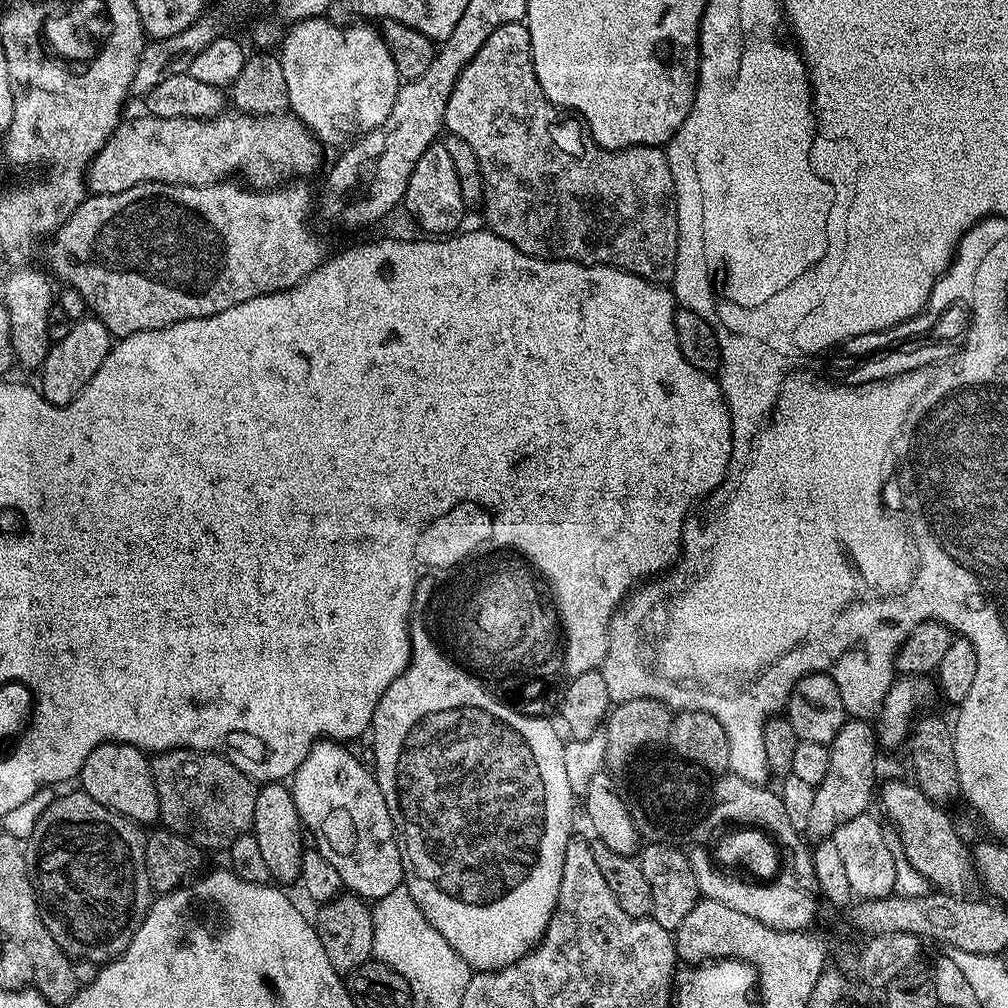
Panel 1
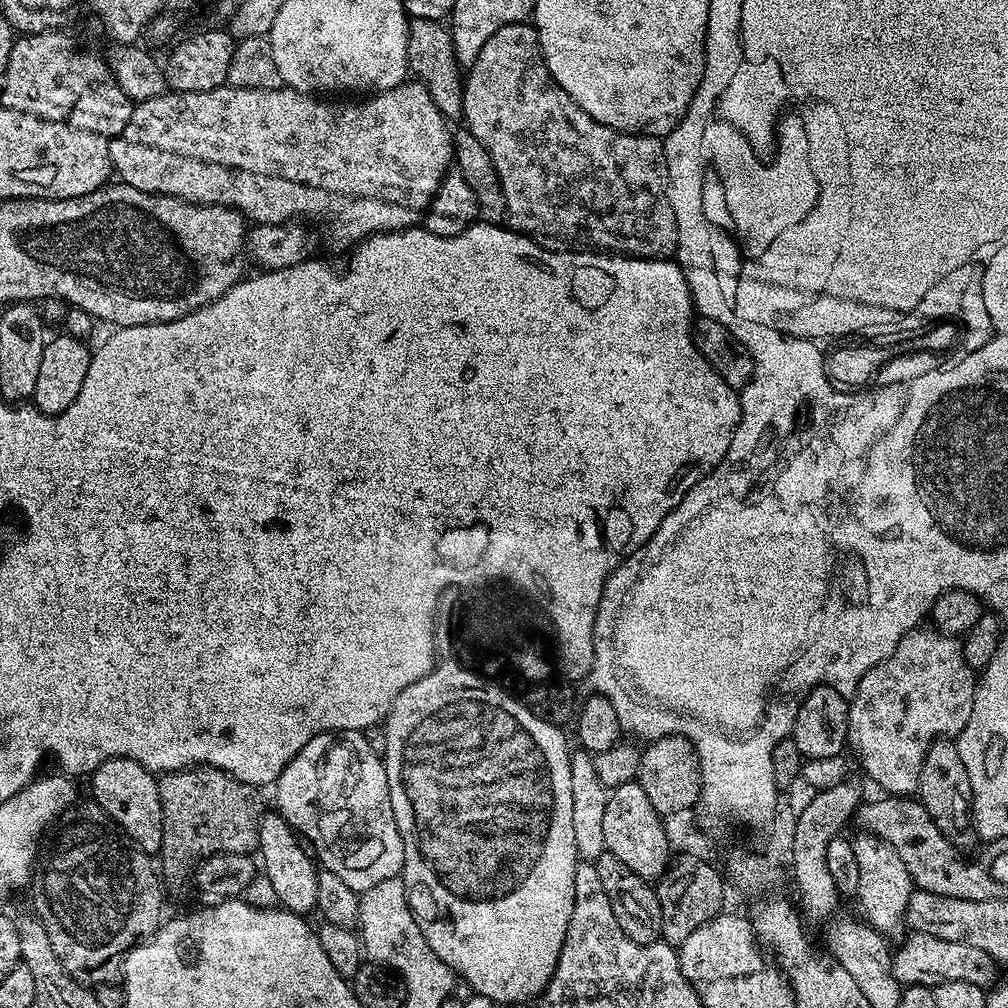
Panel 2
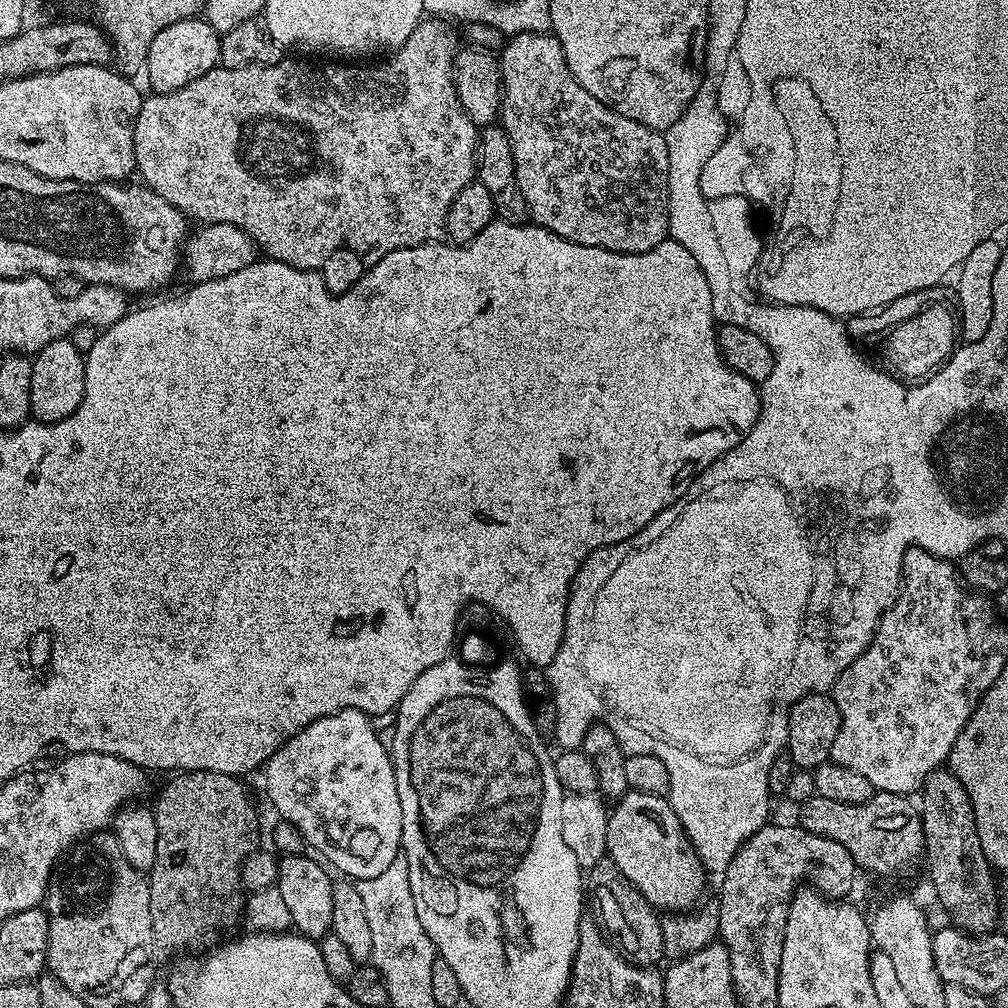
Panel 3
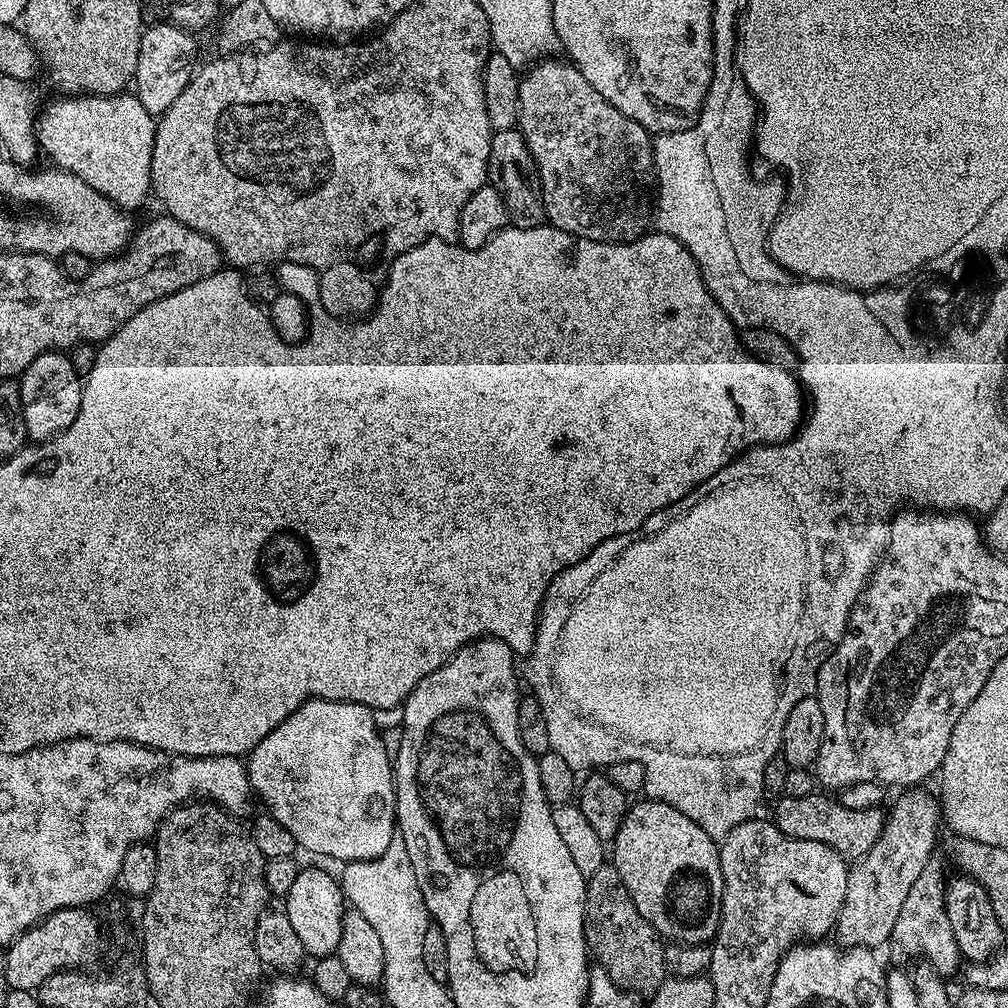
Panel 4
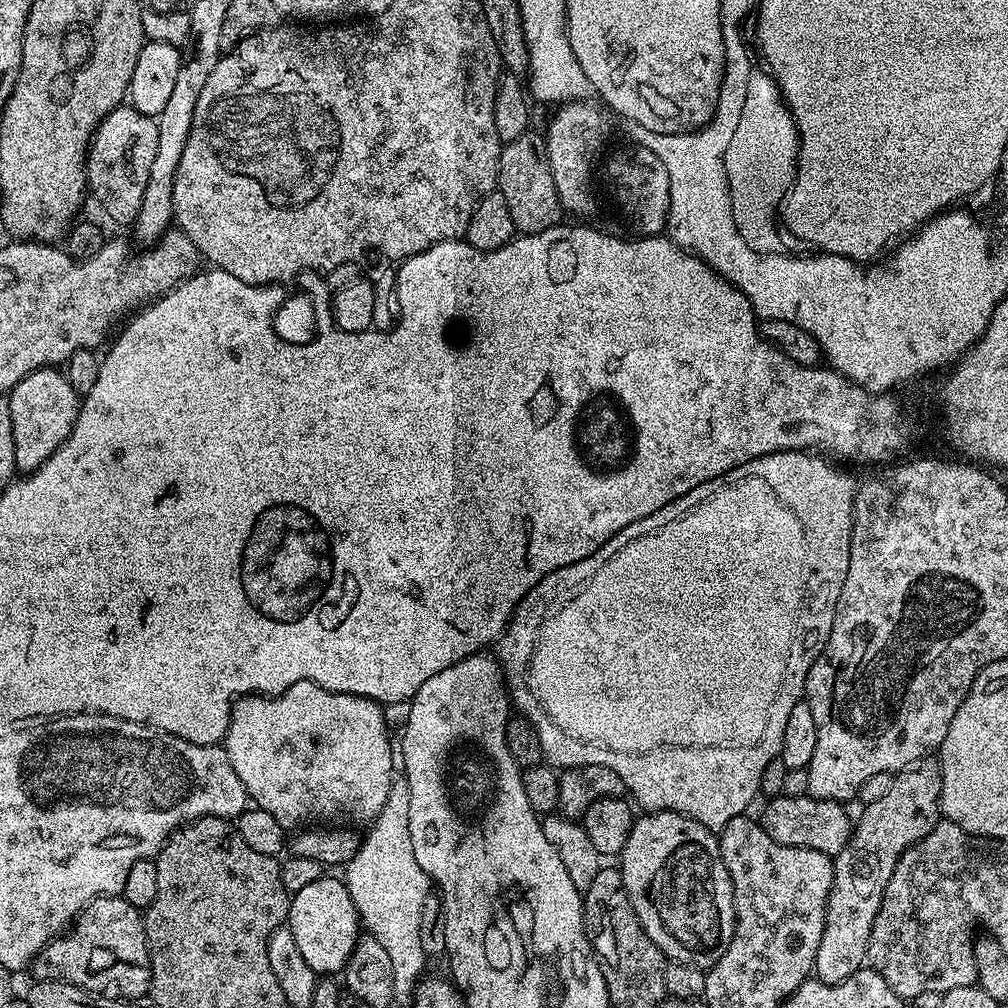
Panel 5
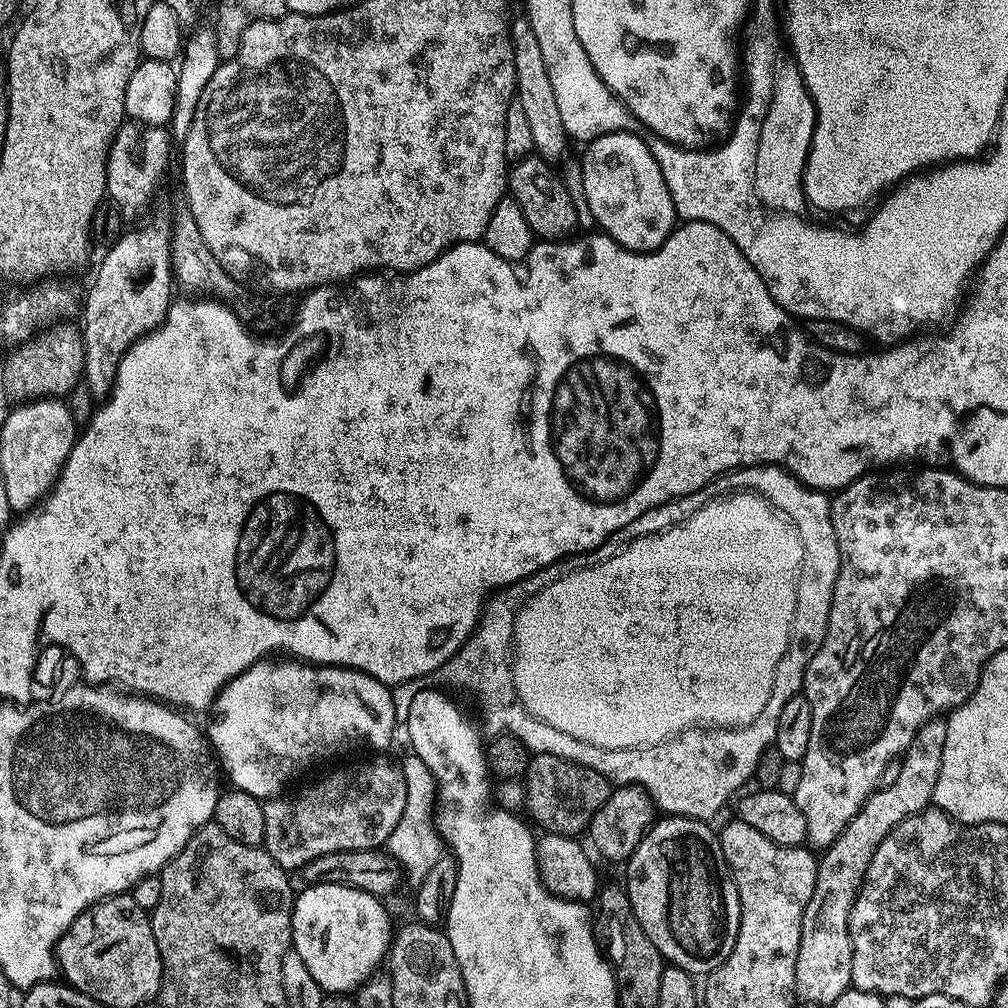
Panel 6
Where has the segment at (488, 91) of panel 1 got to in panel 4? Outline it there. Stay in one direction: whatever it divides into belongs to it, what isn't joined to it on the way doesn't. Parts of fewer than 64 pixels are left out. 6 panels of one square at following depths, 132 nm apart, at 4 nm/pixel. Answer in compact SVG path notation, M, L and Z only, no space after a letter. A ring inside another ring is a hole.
M545 58L531 65L520 81L518 131L524 135L536 160L547 223L587 240L627 244L645 235L650 228L650 213L654 208L653 137L647 128L610 106L610 102L586 82L575 64L561 60Z

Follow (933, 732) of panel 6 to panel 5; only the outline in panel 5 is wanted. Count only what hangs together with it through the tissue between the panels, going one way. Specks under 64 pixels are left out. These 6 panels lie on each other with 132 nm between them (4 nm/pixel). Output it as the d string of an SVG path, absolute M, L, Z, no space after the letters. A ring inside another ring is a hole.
M920 762L899 773L894 786L879 802L863 805L860 820L855 821L852 836L834 857L833 884L825 907L825 924L818 944L814 976L824 984L837 984L858 969L868 958L870 930L882 906L882 898L900 855L920 843L940 823L942 776L939 763Z

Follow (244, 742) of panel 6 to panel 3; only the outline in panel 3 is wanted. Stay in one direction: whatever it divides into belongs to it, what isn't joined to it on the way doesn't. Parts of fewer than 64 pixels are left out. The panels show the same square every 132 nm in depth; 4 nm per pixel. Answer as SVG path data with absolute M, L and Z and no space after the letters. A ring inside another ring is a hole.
M353 708L346 710L338 710L329 716L318 718L314 722L310 722L310 726L306 726L297 736L292 736L268 759L267 764L262 769L264 775L264 788L268 791L267 803L278 810L278 814L282 814L282 818L286 818L286 822L290 822L294 826L298 826L298 830L302 834L305 845L313 853L319 854L333 869L337 868L340 872L345 872L345 877L351 878L353 881L369 880L370 878L378 878L378 874L382 874L382 870L386 870L386 866L390 866L390 862L394 862L396 856L402 852L402 802L398 802L398 782L394 774L394 766L392 765L392 757L390 752L382 748L379 741L379 734L371 725L372 717L359 712Z

